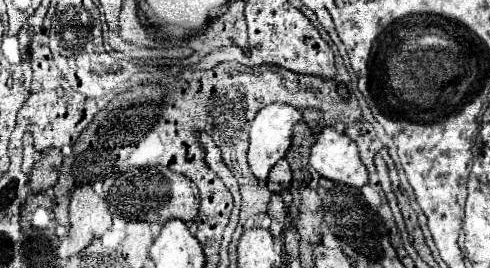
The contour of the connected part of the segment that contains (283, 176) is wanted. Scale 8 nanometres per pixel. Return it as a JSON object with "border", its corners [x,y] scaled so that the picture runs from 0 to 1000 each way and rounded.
{"border":[[[571,593],[571,601],[555,623],[555,638],[551,638],[551,653],[547,653],[547,705],[551,705],[555,720],[571,720],[571,713],[588,705],[592,683],[596,683],[592,616],[588,616],[584,593]]]}

